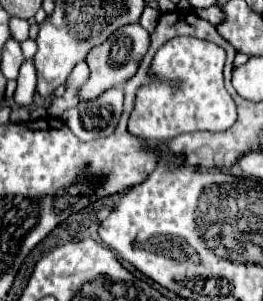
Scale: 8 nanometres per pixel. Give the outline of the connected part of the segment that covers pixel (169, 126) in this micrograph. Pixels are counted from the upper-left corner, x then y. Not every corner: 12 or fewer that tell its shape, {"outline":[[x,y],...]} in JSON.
{"outline":[[180,36],[152,58],[128,130],[150,148],[226,130],[226,52]]}

